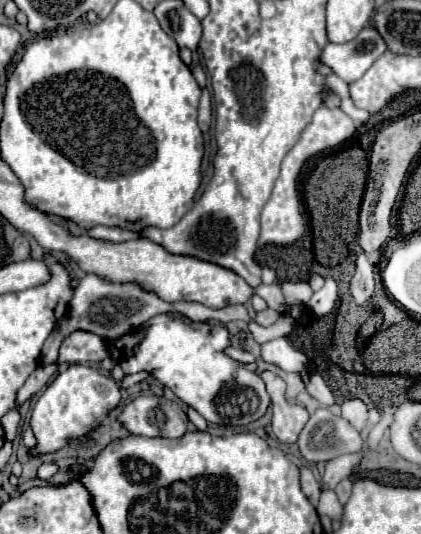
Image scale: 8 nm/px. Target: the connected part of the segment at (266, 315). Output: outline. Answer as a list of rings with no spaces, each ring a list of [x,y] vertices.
[[[266,309],[266,310],[259,311],[259,312],[256,313],[255,321],[258,324],[266,327],[266,326],[270,326],[274,322],[276,322],[279,315],[280,314],[277,313],[276,311],[273,311],[271,309]]]

